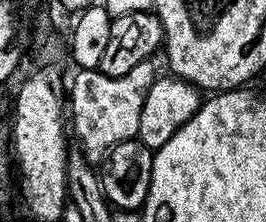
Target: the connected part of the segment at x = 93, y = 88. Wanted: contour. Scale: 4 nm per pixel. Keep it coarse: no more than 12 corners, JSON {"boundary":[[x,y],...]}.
{"boundary":[[87,74],[69,88],[69,126],[92,166],[134,140],[157,79]]}

